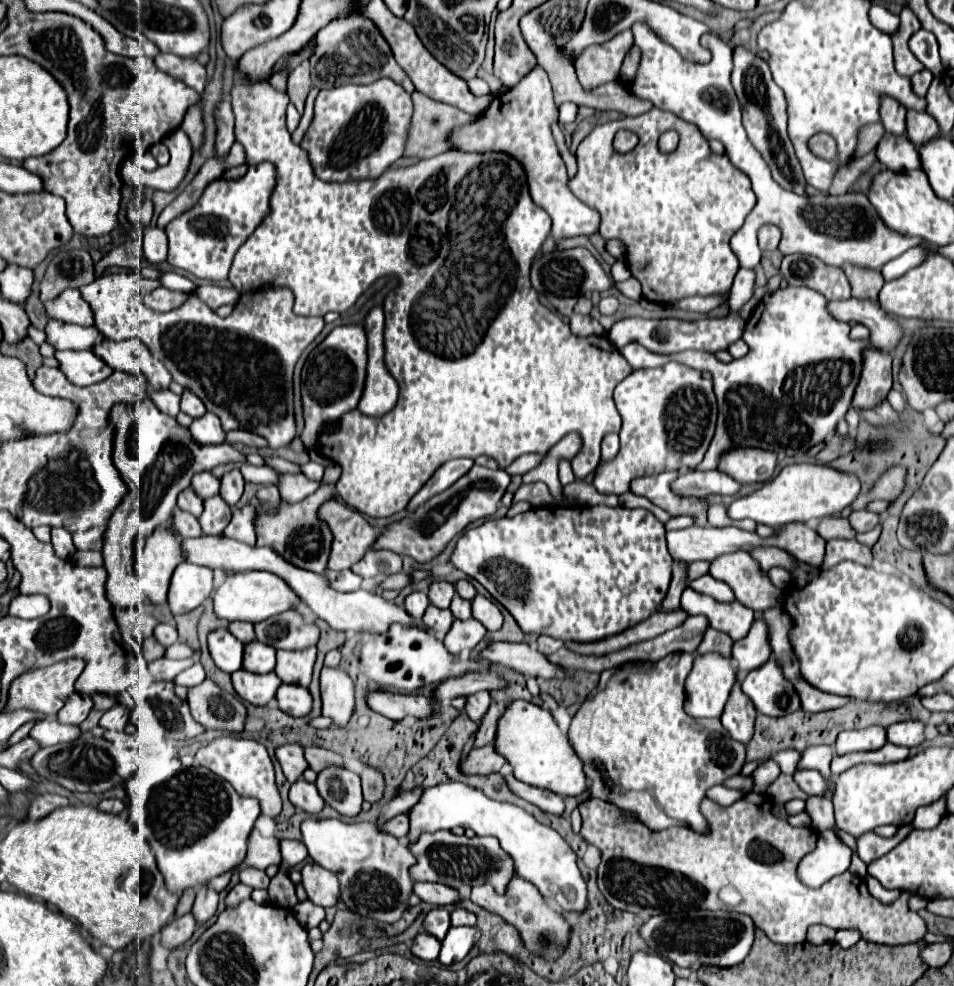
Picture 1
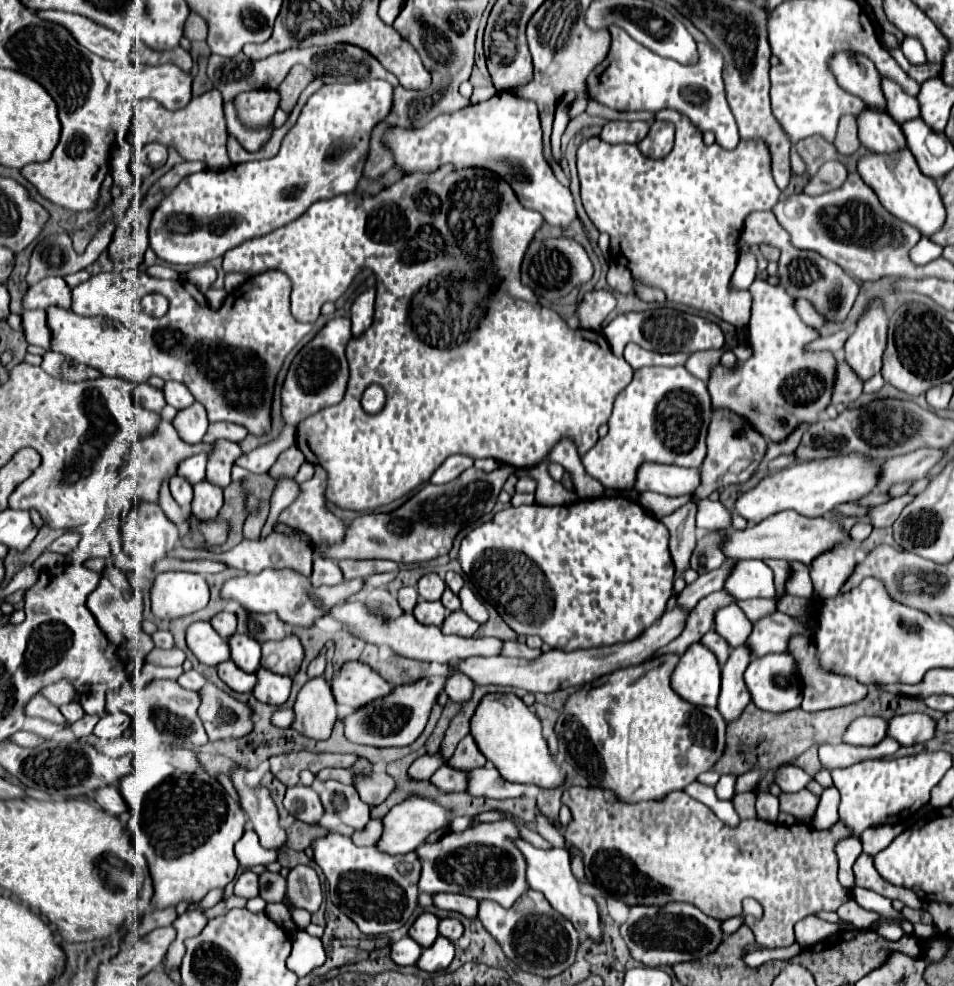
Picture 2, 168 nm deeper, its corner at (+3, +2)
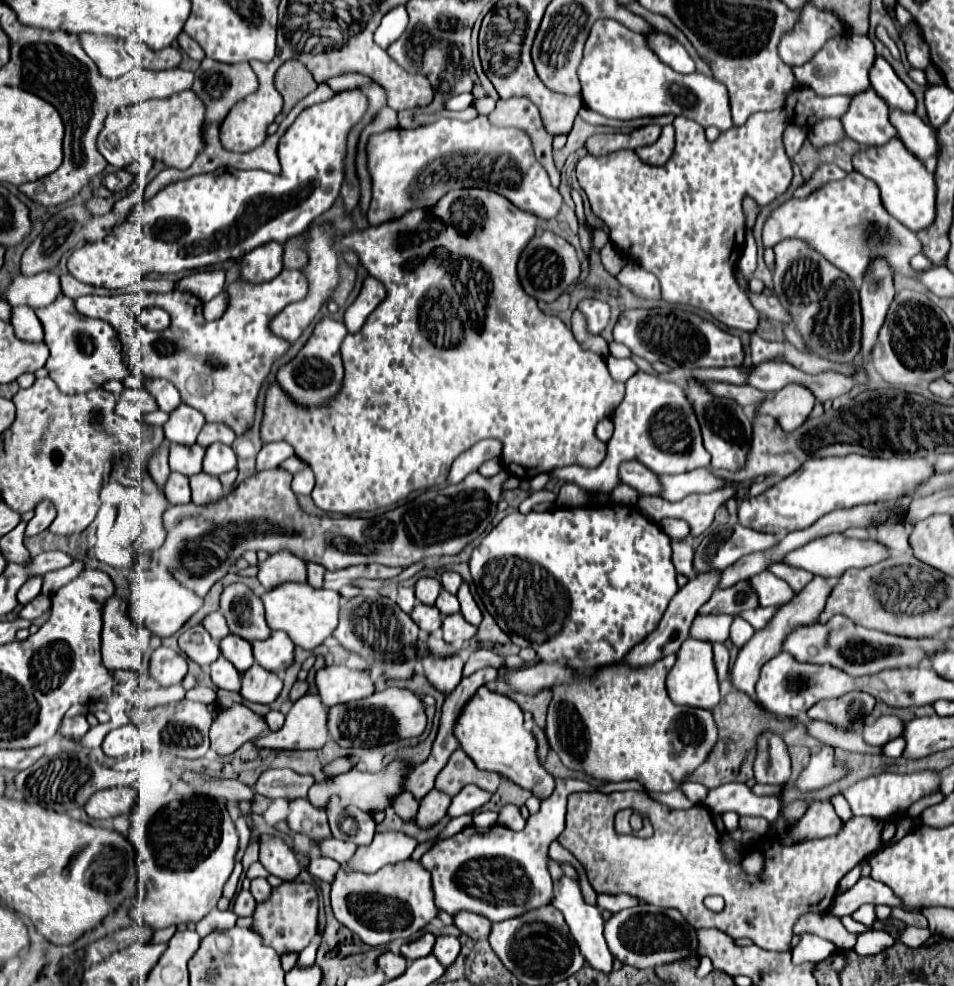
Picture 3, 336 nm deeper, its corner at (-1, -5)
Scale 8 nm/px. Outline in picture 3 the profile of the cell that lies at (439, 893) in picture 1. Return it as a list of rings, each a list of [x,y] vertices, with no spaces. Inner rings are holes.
[[[459,911],[455,917],[453,917],[455,925],[465,933],[469,935],[471,939],[487,939],[487,935],[491,933],[491,921],[483,915],[477,915],[477,913],[471,913],[471,911]]]

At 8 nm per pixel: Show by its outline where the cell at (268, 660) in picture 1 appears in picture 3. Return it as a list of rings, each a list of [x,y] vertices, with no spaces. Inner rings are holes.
[[[227,635],[223,641],[221,641],[221,653],[223,657],[227,657],[235,669],[239,673],[245,673],[253,663],[253,653],[251,653],[251,643],[249,641],[243,641],[241,637],[235,637],[235,635]]]

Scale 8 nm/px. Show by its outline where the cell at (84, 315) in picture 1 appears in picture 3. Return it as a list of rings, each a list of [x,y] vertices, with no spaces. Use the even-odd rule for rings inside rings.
[[[39,273],[39,275],[17,275],[7,289],[7,301],[11,307],[27,305],[31,309],[41,309],[53,303],[61,295],[59,275]]]

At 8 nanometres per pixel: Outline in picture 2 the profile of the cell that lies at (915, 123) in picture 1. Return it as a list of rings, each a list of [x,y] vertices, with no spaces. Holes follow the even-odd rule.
[[[881,76],[881,90],[883,90],[883,96],[887,100],[887,112],[893,116],[895,122],[901,124],[905,120],[919,116],[917,98],[903,92],[903,88],[897,82],[893,82],[887,76]]]

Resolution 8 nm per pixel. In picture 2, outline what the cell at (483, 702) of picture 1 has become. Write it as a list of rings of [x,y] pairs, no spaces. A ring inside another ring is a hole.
[[[449,666],[449,674],[447,674],[447,682],[445,682],[443,692],[445,692],[451,700],[463,704],[465,700],[471,698],[473,686],[475,686],[475,684],[471,682],[471,678],[467,678],[467,676],[465,676],[463,672],[459,672],[457,668],[451,668],[451,666]]]

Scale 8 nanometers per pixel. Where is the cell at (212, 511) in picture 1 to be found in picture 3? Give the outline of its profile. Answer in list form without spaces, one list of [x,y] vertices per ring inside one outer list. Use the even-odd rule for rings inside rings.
[[[199,473],[191,477],[191,497],[195,505],[209,505],[225,497],[225,491],[217,477]]]

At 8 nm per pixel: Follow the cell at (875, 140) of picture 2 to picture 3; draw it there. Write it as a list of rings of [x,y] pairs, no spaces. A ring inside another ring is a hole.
[[[873,89],[851,99],[851,107],[843,115],[841,123],[847,137],[859,141],[863,147],[879,147],[897,137],[897,131],[889,121],[889,107],[873,93]]]

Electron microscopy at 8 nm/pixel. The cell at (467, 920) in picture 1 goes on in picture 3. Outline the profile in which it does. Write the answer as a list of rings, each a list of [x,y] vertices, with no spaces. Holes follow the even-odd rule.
[[[439,935],[439,937],[437,937],[437,943],[435,943],[435,947],[433,947],[435,957],[437,957],[445,967],[449,967],[449,965],[457,959],[459,951],[461,951],[461,943],[459,943],[459,939],[453,937],[453,935]]]

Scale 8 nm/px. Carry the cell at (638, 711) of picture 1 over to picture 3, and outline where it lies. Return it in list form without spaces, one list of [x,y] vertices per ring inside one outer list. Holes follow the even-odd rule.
[[[675,655],[645,665],[641,669],[629,667],[603,667],[589,681],[581,679],[575,685],[559,685],[553,689],[553,699],[547,715],[547,739],[551,749],[559,755],[565,767],[581,771],[591,779],[603,783],[637,781],[647,791],[669,793],[681,789],[687,777],[707,761],[709,753],[717,743],[717,725],[707,709],[679,707],[675,705],[665,689],[665,677],[675,665]]]

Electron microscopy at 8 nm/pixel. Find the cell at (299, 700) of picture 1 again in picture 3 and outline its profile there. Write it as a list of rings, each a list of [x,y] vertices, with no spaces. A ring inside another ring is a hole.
[[[253,665],[251,669],[247,669],[241,675],[241,681],[243,681],[243,685],[241,685],[239,693],[247,701],[253,701],[253,703],[269,705],[283,691],[283,681],[279,679],[279,675],[263,669],[261,665]]]

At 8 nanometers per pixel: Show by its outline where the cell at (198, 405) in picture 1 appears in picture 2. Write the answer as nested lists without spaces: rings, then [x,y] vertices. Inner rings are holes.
[[[165,382],[161,390],[163,390],[163,396],[165,396],[165,402],[169,406],[173,406],[175,410],[183,410],[183,408],[187,408],[195,402],[195,398],[187,390],[187,386],[183,386],[181,382]]]

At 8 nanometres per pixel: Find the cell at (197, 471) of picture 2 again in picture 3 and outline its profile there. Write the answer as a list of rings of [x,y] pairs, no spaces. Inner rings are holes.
[[[171,445],[169,451],[169,467],[175,473],[191,477],[203,471],[203,457],[205,449],[201,445]]]

